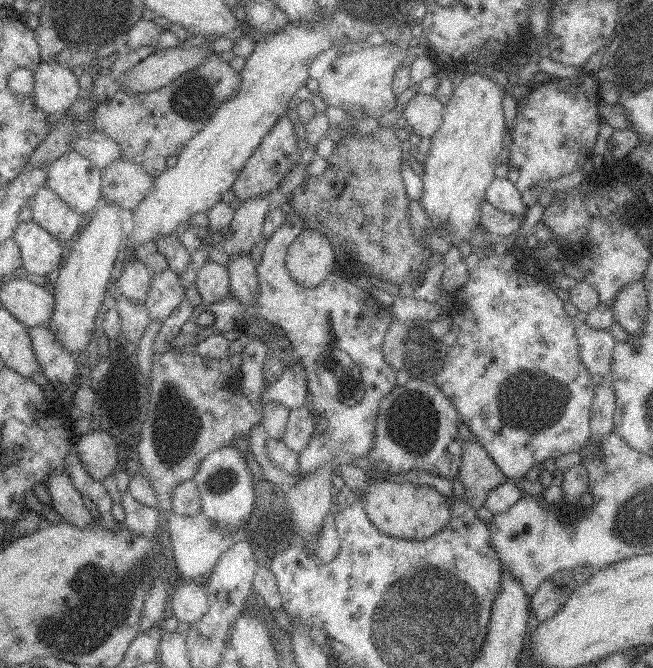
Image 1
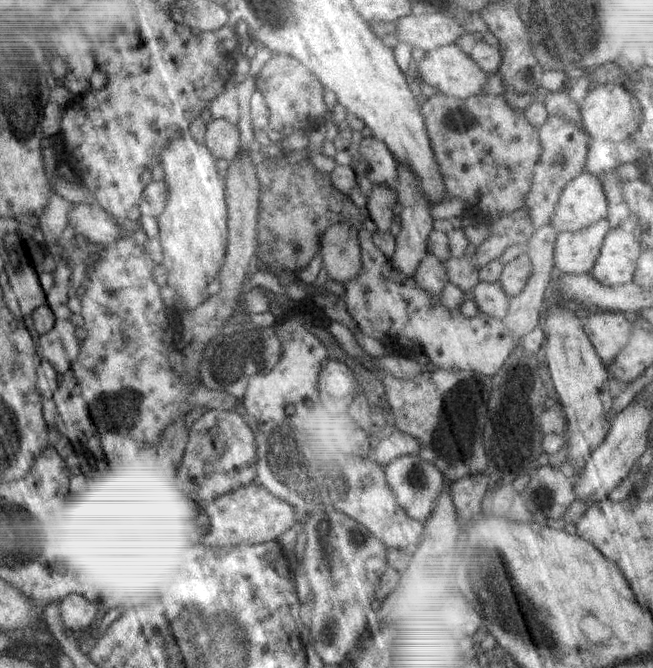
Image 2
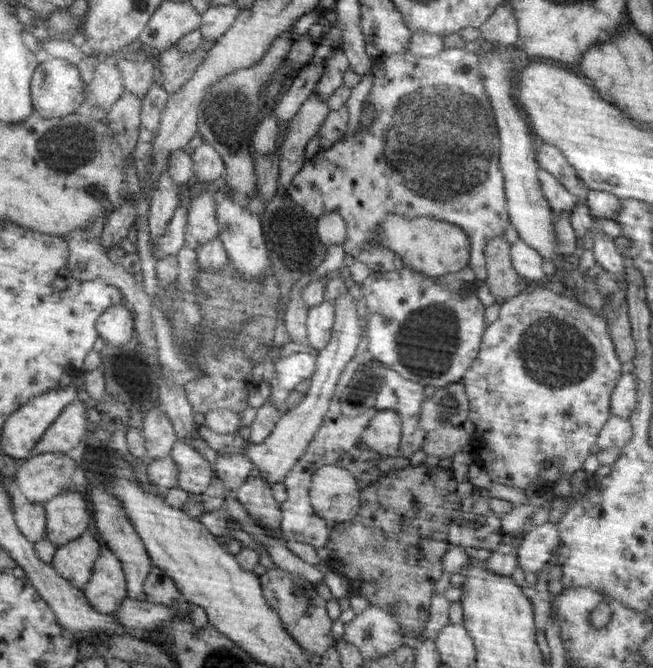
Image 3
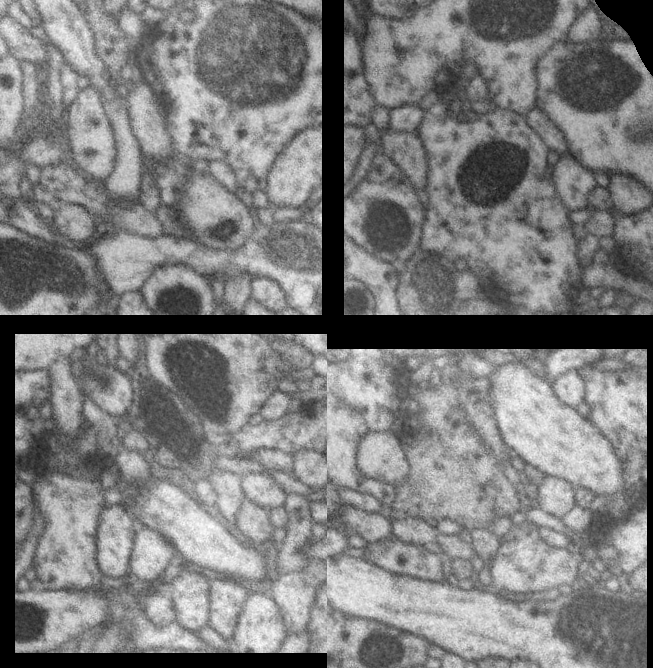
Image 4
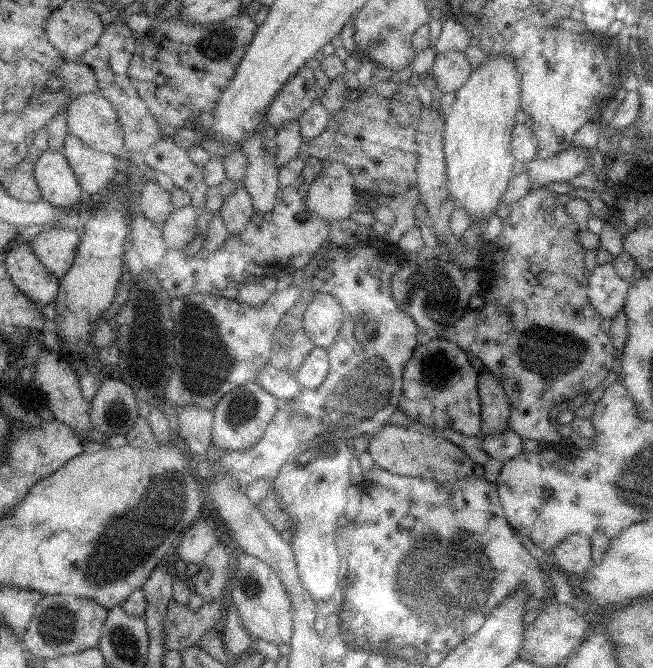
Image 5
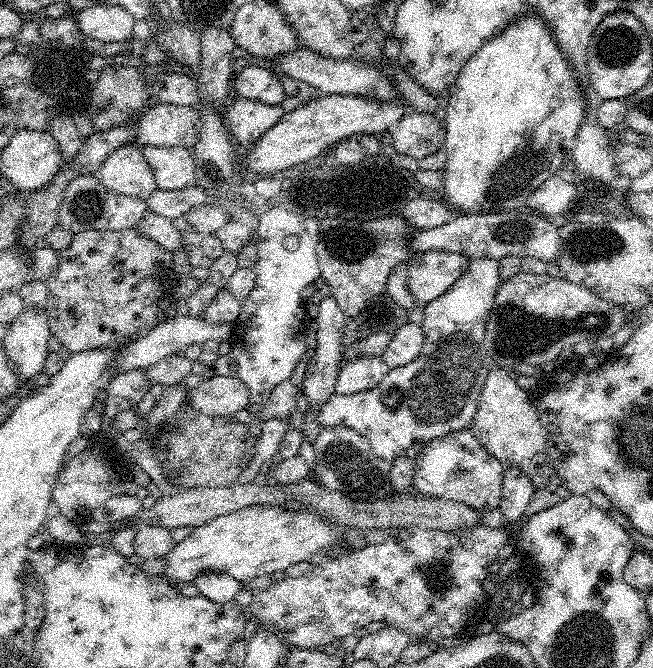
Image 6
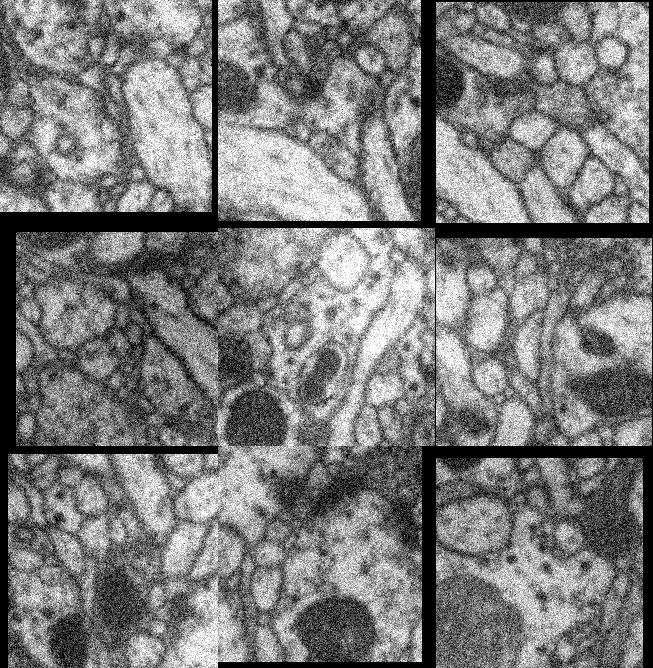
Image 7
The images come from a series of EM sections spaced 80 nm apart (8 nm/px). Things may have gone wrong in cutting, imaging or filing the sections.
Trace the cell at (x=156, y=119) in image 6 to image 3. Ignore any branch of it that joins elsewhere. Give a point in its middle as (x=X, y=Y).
(x=69, y=516)

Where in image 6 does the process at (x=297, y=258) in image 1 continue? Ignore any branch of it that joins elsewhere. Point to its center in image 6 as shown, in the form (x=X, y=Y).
(x=221, y=399)

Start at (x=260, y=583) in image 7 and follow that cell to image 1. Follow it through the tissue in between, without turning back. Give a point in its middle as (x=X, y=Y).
(x=595, y=346)

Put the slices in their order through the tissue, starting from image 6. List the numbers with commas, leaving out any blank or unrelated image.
6, 2, 5, 4, 1, 7, 3

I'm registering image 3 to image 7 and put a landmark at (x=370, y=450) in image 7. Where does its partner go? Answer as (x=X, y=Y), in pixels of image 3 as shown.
(x=511, y=533)

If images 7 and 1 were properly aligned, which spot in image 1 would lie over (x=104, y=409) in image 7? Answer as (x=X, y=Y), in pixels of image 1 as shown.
(x=338, y=182)

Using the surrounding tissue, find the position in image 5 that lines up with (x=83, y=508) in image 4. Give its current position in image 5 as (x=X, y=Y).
(x=25, y=322)

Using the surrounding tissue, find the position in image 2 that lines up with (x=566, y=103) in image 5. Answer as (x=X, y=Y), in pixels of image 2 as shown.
(x=110, y=162)

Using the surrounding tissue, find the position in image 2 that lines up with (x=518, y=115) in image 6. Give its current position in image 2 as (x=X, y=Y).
(x=545, y=598)

